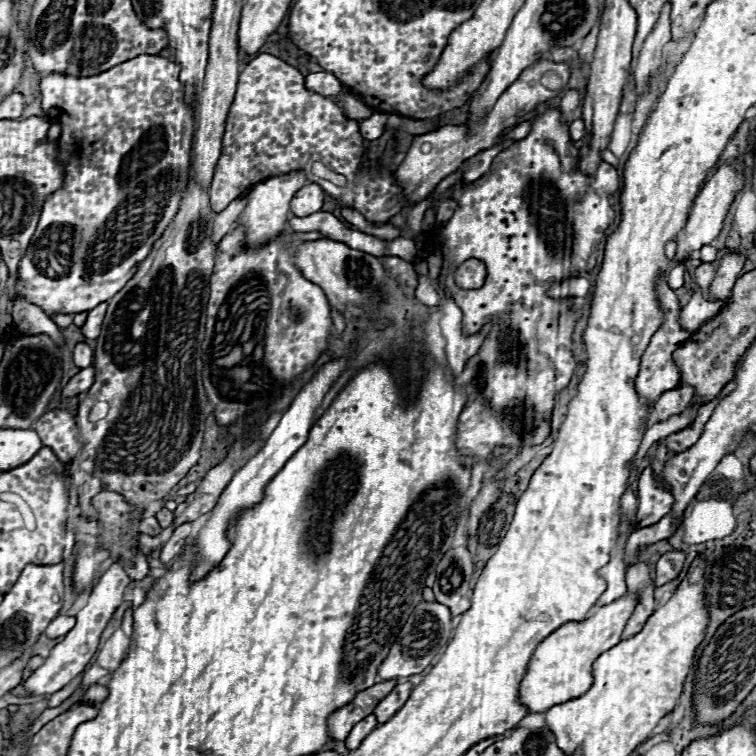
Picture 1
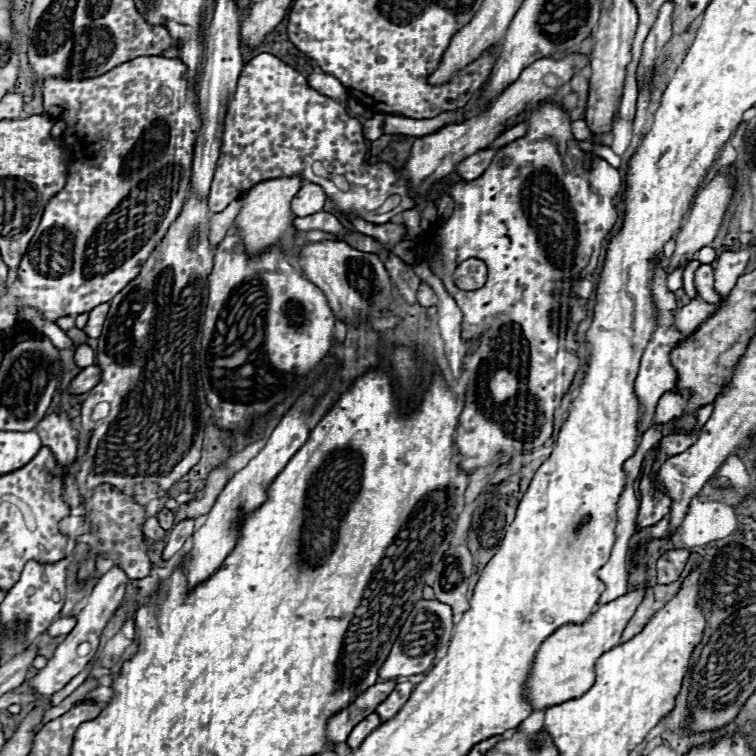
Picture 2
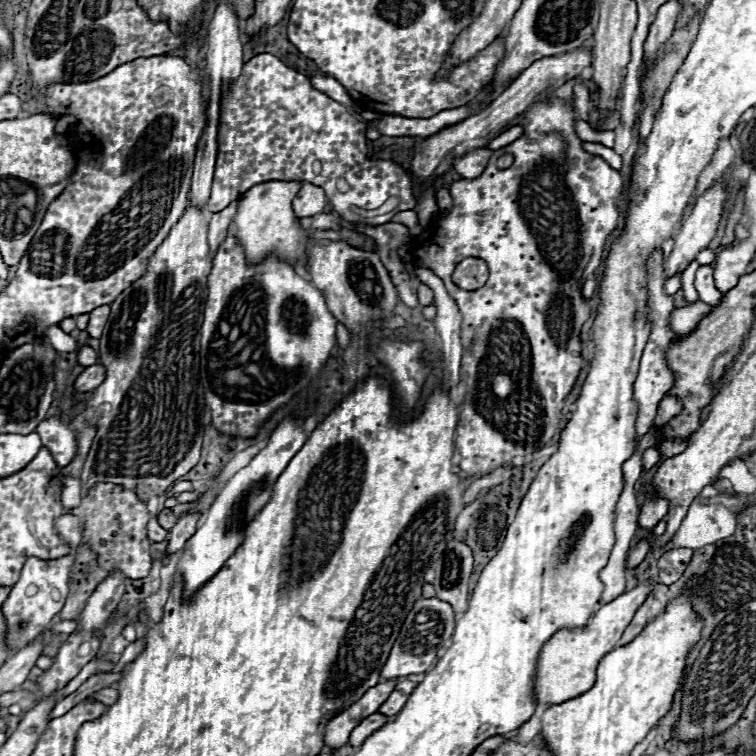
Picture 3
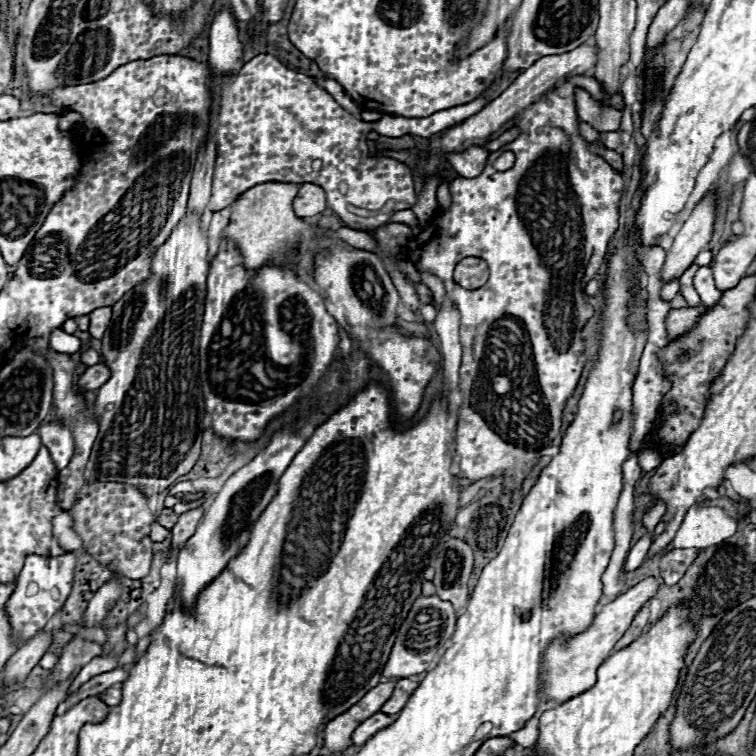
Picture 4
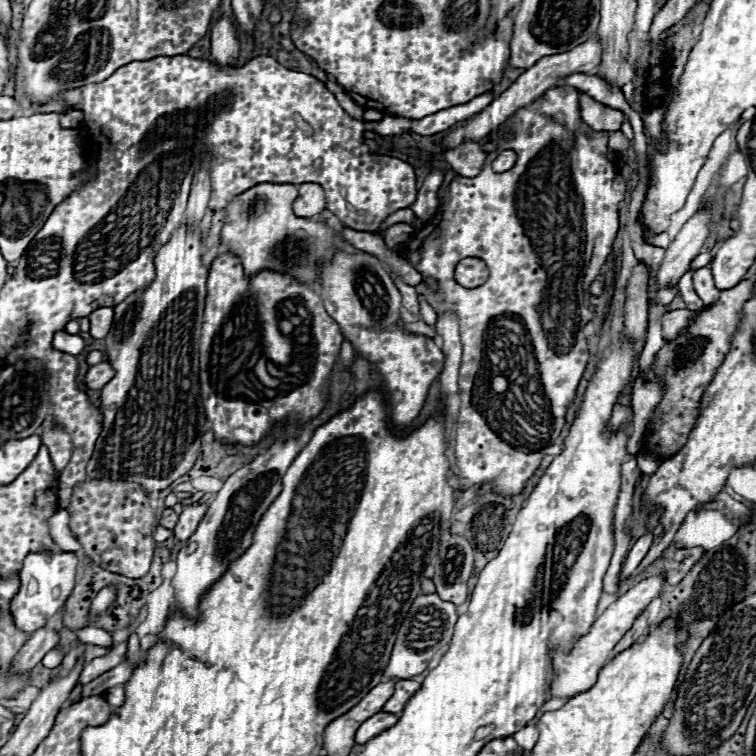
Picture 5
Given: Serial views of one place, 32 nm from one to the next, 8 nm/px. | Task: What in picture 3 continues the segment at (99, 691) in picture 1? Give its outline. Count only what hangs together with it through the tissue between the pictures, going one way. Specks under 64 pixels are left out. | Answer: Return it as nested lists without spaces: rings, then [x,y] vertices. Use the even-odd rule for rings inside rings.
[[[104,688],[104,690],[100,690],[100,692],[96,692],[94,694],[94,698],[98,700],[98,702],[102,702],[102,704],[106,704],[106,706],[112,706],[116,700],[118,700],[118,692],[116,692],[116,688]]]

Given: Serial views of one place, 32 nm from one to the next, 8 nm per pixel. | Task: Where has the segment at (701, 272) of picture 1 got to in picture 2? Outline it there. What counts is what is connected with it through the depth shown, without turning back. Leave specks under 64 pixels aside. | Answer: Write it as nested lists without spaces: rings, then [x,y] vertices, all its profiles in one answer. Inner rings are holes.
[[[702,264],[698,270],[696,270],[696,290],[700,294],[700,298],[708,304],[718,304],[722,298],[720,294],[714,290],[714,268],[710,264]]]

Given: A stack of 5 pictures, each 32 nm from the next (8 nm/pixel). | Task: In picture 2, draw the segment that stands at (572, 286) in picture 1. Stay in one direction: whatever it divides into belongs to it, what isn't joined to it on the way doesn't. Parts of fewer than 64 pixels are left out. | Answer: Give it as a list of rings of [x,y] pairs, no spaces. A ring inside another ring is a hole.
[[[577,280],[573,282],[573,291],[578,292],[578,296],[582,296],[582,298],[590,298],[592,296],[592,292],[594,292],[594,288],[596,288],[596,284],[592,282],[592,280]]]

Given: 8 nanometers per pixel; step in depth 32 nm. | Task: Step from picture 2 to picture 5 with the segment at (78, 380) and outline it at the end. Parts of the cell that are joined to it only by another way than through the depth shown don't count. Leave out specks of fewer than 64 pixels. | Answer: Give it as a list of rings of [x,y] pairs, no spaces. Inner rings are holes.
[[[100,362],[96,366],[90,366],[88,374],[84,376],[84,384],[90,390],[100,390],[104,388],[104,384],[108,384],[108,380],[112,380],[114,376],[114,368],[110,362]]]

